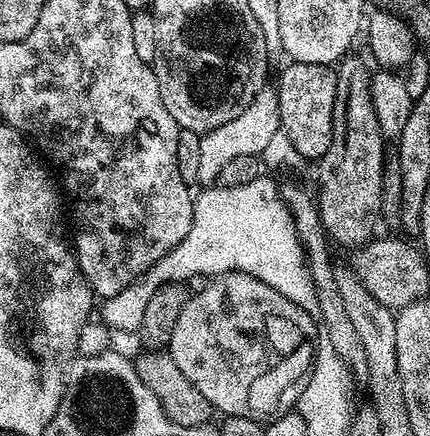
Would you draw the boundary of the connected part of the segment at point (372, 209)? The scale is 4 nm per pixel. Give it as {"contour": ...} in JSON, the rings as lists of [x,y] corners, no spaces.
{"contour":[[[348,55],[338,62],[337,72],[335,75],[335,82],[337,83],[337,91],[335,92],[335,102],[333,103],[333,135],[329,143],[329,151],[325,151],[325,155],[318,158],[317,165],[319,165],[319,197],[317,193],[317,204],[319,206],[319,218],[323,224],[323,229],[327,232],[328,238],[332,242],[335,241],[339,245],[349,245],[348,247],[361,246],[376,236],[375,224],[380,224],[380,211],[381,211],[381,191],[383,179],[383,166],[385,164],[385,157],[383,157],[383,144],[385,138],[378,125],[377,115],[374,113],[373,99],[370,95],[370,85],[372,70],[367,70],[367,65],[359,57]]]}

